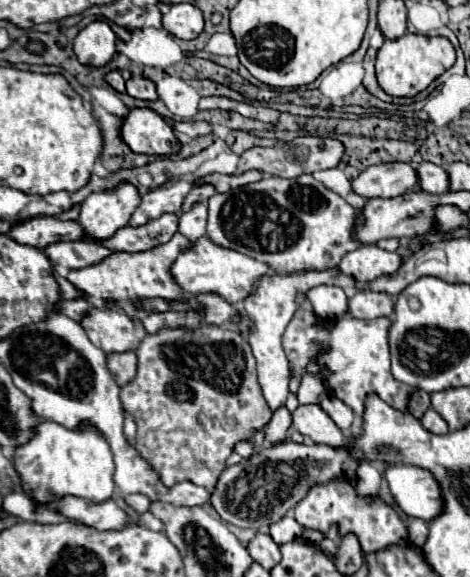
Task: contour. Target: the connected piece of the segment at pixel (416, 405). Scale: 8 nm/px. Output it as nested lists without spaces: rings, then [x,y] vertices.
[[[412,391],[410,399],[408,399],[408,411],[420,419],[424,415],[424,411],[430,407],[430,397],[424,391]]]

